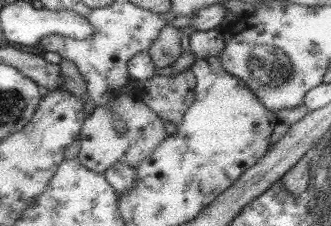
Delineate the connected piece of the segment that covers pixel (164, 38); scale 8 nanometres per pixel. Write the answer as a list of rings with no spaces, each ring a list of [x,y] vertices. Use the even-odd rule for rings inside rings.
[[[166,25],[160,36],[147,50],[157,68],[167,70],[182,56],[182,31],[172,25]]]

